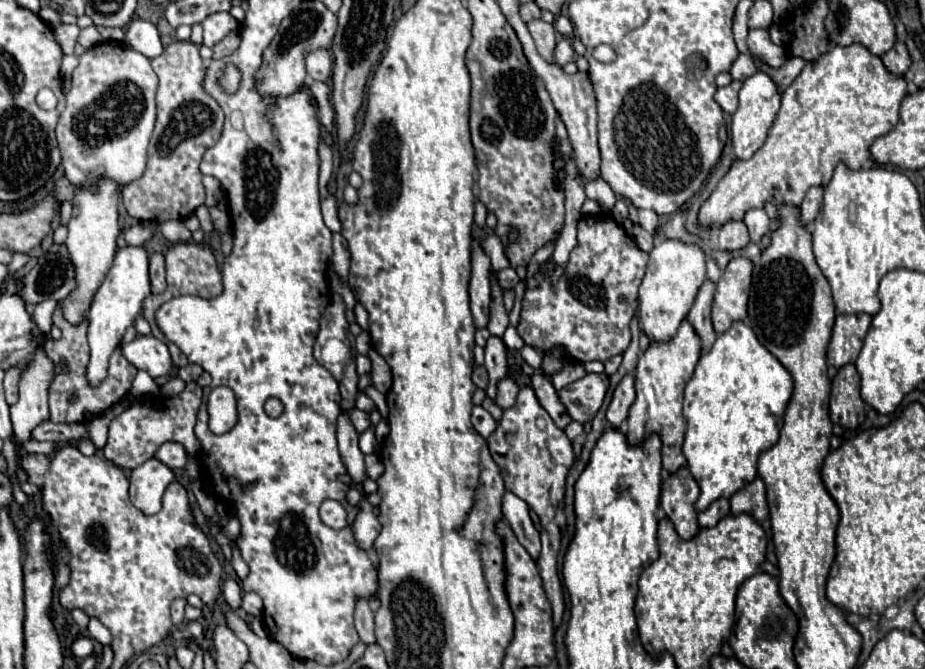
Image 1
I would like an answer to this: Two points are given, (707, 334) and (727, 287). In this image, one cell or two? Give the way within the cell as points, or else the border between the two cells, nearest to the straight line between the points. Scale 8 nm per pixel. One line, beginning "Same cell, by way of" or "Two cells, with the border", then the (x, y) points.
Two cells, with the border (717, 283), (713, 304), (711, 307), (712, 324), (717, 334)

